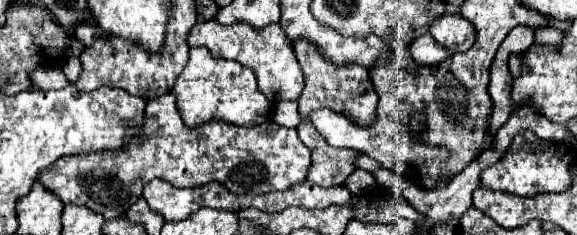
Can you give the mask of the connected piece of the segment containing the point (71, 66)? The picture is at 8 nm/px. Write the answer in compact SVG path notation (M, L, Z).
M71 57L71 59L67 59L67 63L63 65L63 73L67 75L67 79L69 79L71 83L75 83L75 81L77 81L77 75L79 75L79 71L81 71L79 57Z

